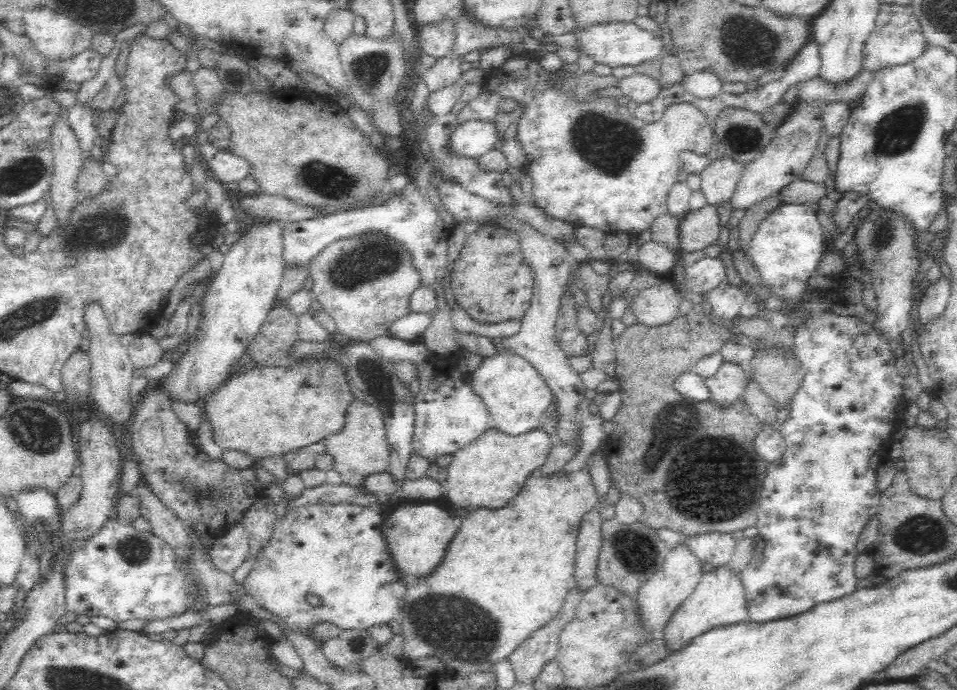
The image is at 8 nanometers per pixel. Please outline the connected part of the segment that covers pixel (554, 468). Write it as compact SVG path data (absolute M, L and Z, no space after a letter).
M582 417L575 422L577 429L575 435L571 438L569 443L555 438L549 453L547 454L546 462L542 464L542 467L537 470L539 475L548 475L554 473L560 473L569 461L572 461L574 456L580 452L580 446L582 446L581 435L581 422Z

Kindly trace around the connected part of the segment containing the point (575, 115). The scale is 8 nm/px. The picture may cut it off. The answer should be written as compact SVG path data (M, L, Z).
M536 54L512 55L498 68L489 70L480 94L460 104L452 115L455 115L458 124L472 119L494 121L502 98L514 98L516 102L521 102L525 110L517 122L516 138L526 154L523 170L529 173L533 182L532 204L548 216L570 221L578 227L591 226L607 233L622 230L638 236L649 228L657 216L668 210L670 189L681 179L679 152L694 147L706 154L711 147L715 136L706 115L693 104L682 102L672 104L660 120L646 123L632 116L627 106L618 104L614 97L596 98L588 102L578 101L560 92L550 84L556 73L542 68Z

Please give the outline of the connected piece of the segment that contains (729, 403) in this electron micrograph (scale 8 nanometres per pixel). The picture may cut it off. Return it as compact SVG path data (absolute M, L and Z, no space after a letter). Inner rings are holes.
M725 361L710 378L704 379L709 402L722 408L732 407L741 400L746 388L743 365Z

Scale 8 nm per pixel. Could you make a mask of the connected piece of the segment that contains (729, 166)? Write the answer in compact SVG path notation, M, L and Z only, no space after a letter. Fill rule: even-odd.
M724 155L722 158L711 160L700 172L701 192L704 193L707 204L727 207L728 200L736 188L743 165L741 162Z

